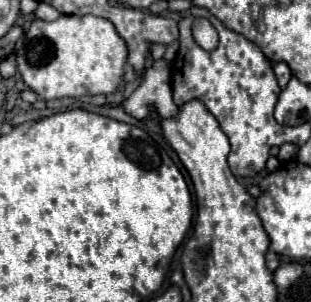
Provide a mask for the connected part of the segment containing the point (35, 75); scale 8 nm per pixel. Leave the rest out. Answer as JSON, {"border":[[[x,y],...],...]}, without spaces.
{"border":[[[59,16],[53,22],[35,20],[23,46],[17,50],[17,70],[27,88],[31,88],[43,100],[57,100],[57,98],[81,98],[87,94],[111,94],[117,90],[123,78],[123,66],[127,60],[127,46],[123,38],[115,32],[115,26],[99,16]]]}

